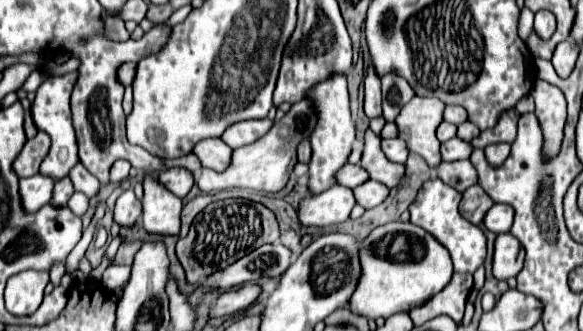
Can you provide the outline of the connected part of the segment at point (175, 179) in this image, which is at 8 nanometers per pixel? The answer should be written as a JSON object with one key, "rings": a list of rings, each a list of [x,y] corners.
{"rings":[[[170,168],[170,170],[164,170],[164,172],[158,174],[158,180],[172,194],[176,194],[178,198],[184,198],[190,192],[190,188],[194,186],[194,176],[186,168]]]}

